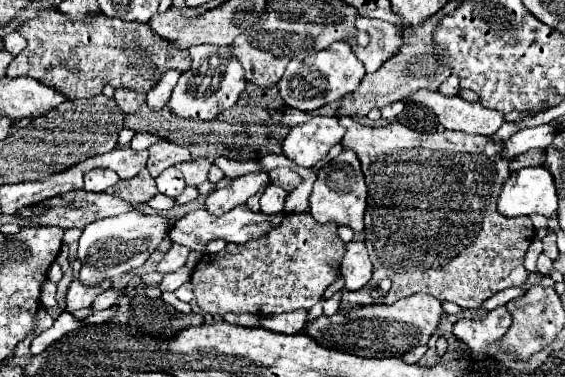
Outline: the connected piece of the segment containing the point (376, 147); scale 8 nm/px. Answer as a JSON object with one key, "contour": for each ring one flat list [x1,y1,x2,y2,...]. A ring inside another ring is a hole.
{"contour":[[339,117,339,123,347,129,341,145,357,153,369,187,365,241,373,263,373,277,365,287,359,291,341,291,339,309,375,303,391,305,415,293,427,293,439,301,453,301,463,309,475,309,485,299,503,291,505,285,521,287,527,283,529,271,523,261,533,241,535,227,529,217,507,219,497,213,497,195,511,173,509,161,499,159,499,143,463,131,419,133,399,121,385,127,365,127,351,117]]}

